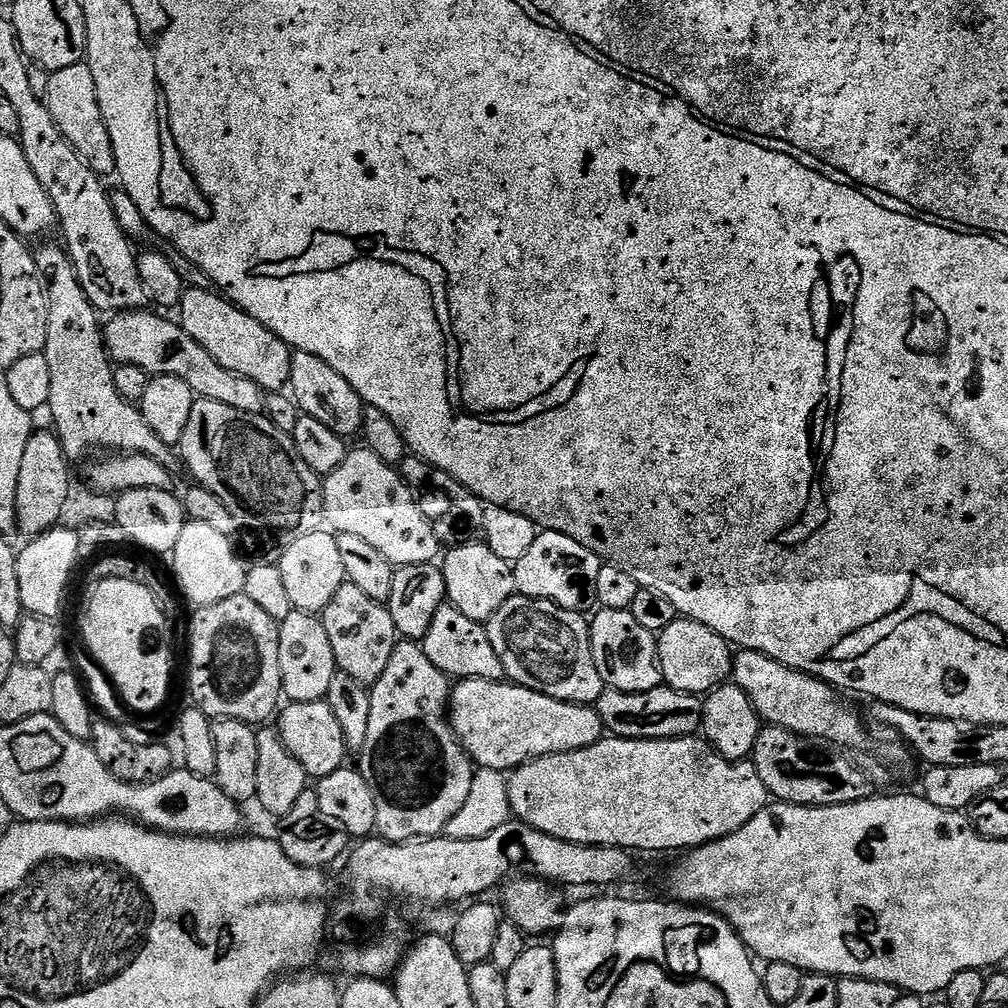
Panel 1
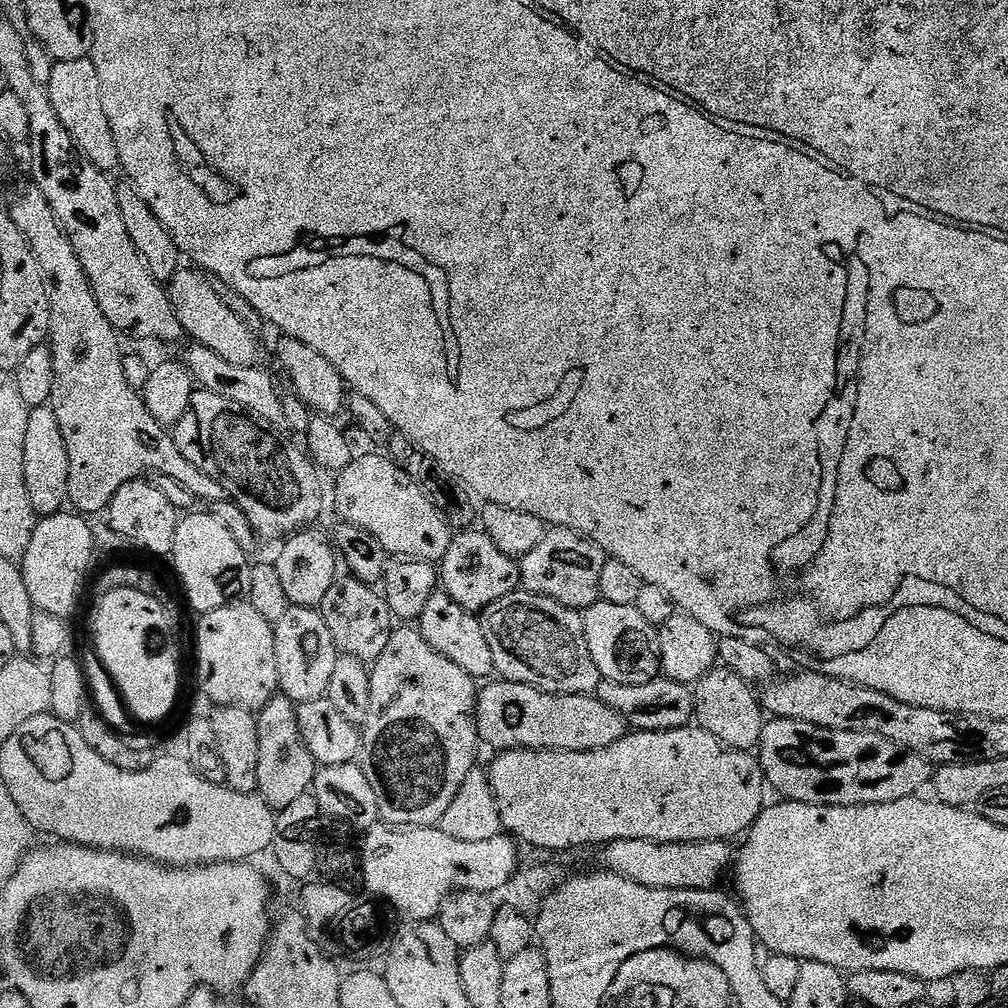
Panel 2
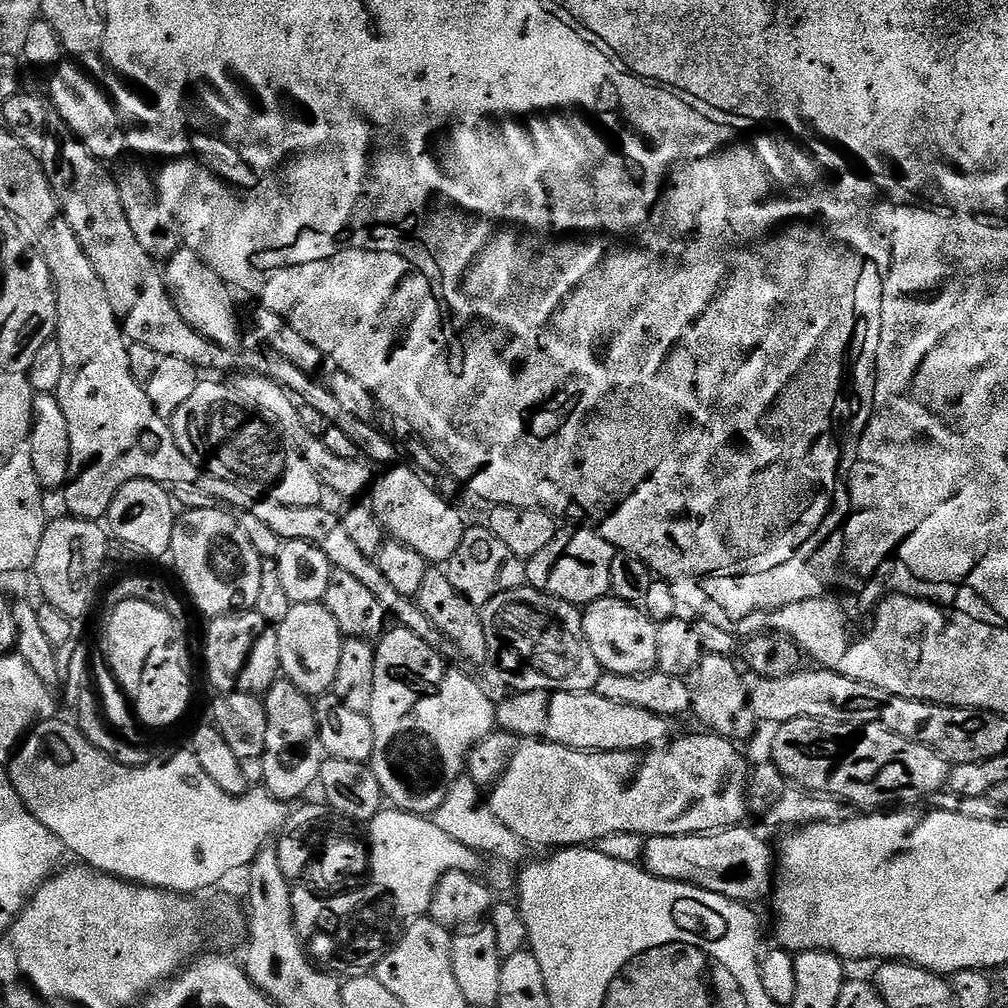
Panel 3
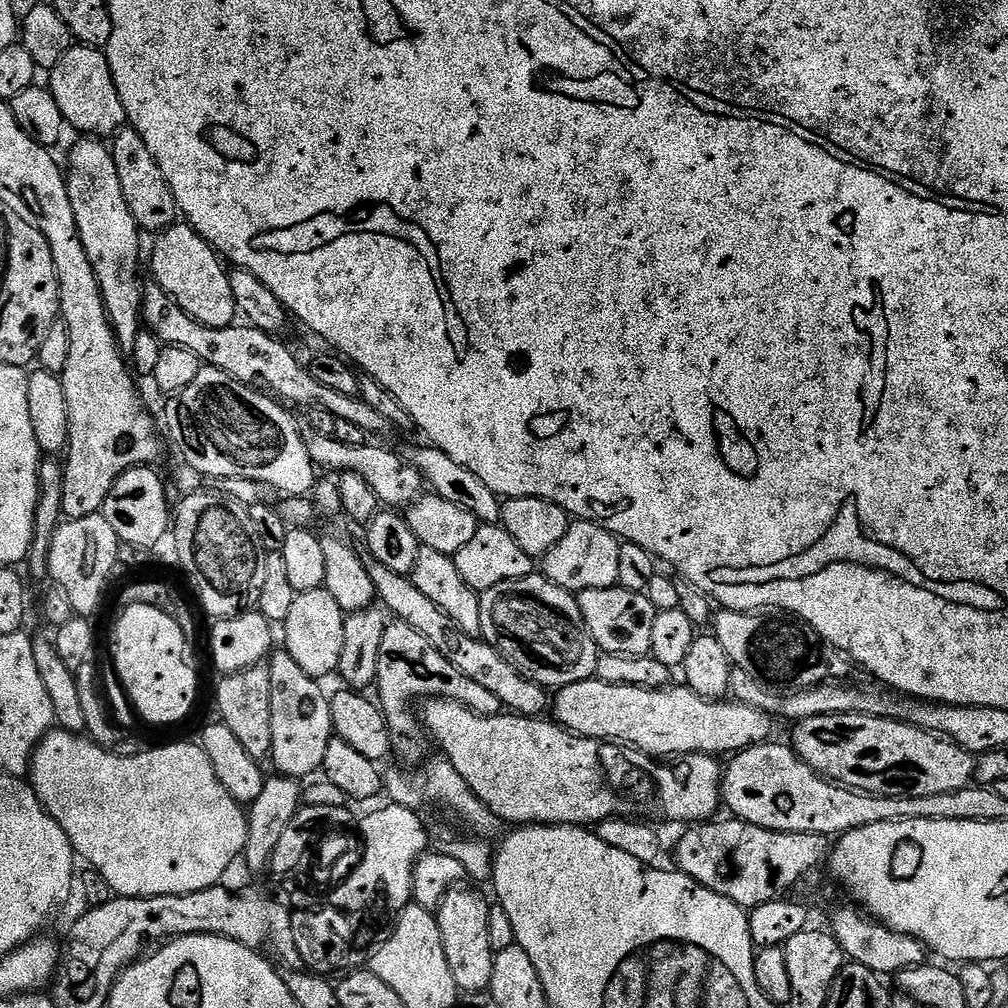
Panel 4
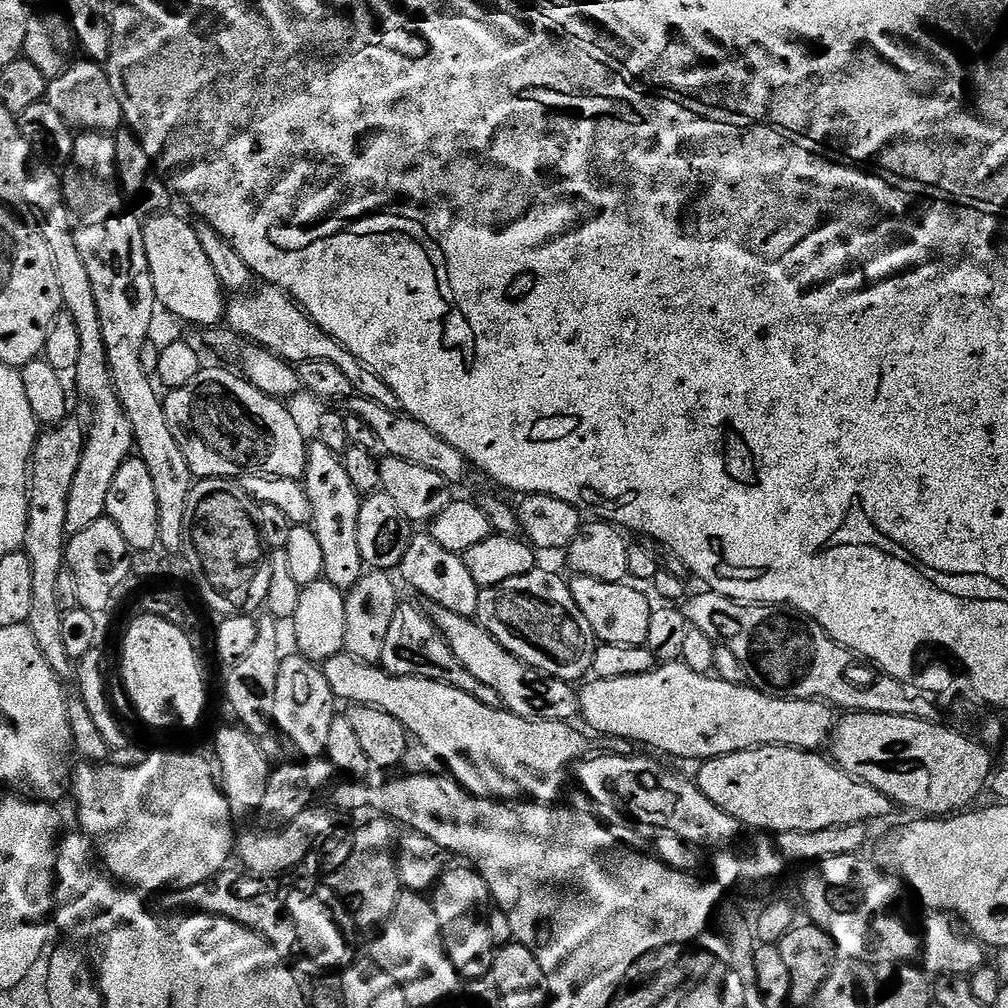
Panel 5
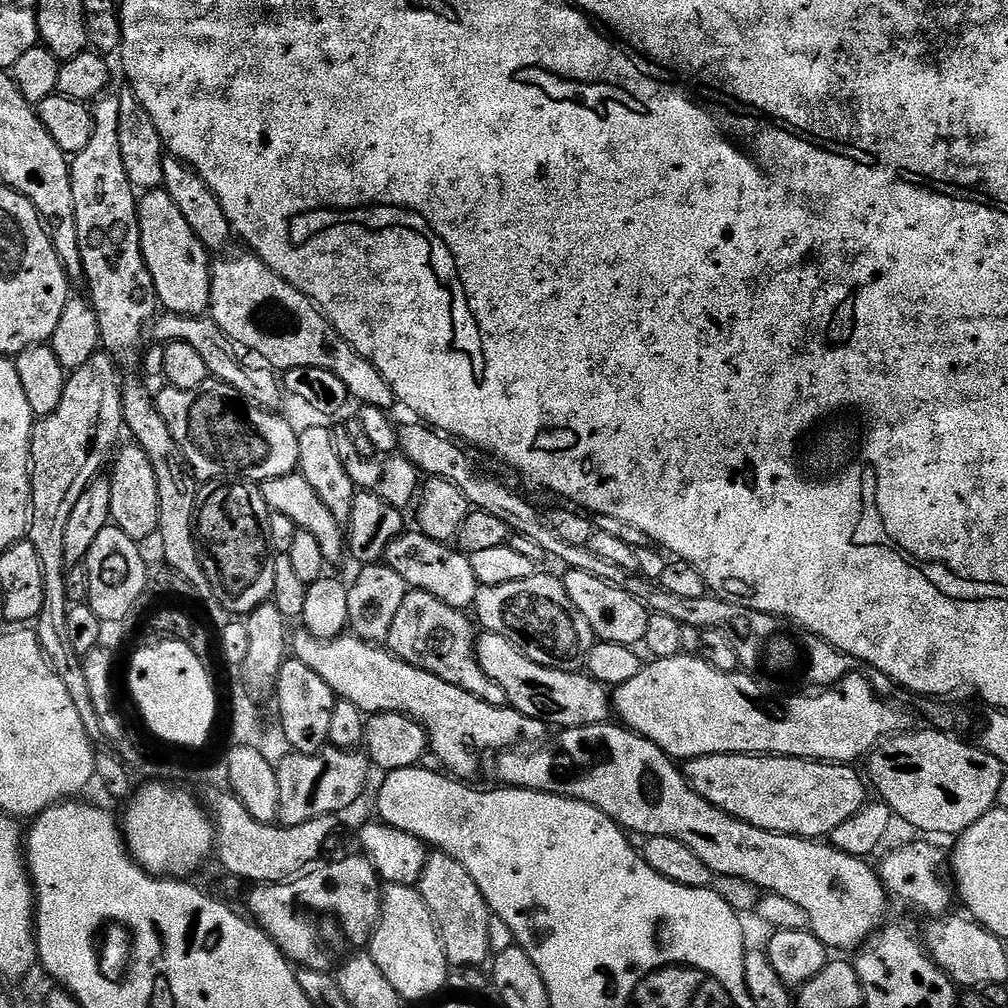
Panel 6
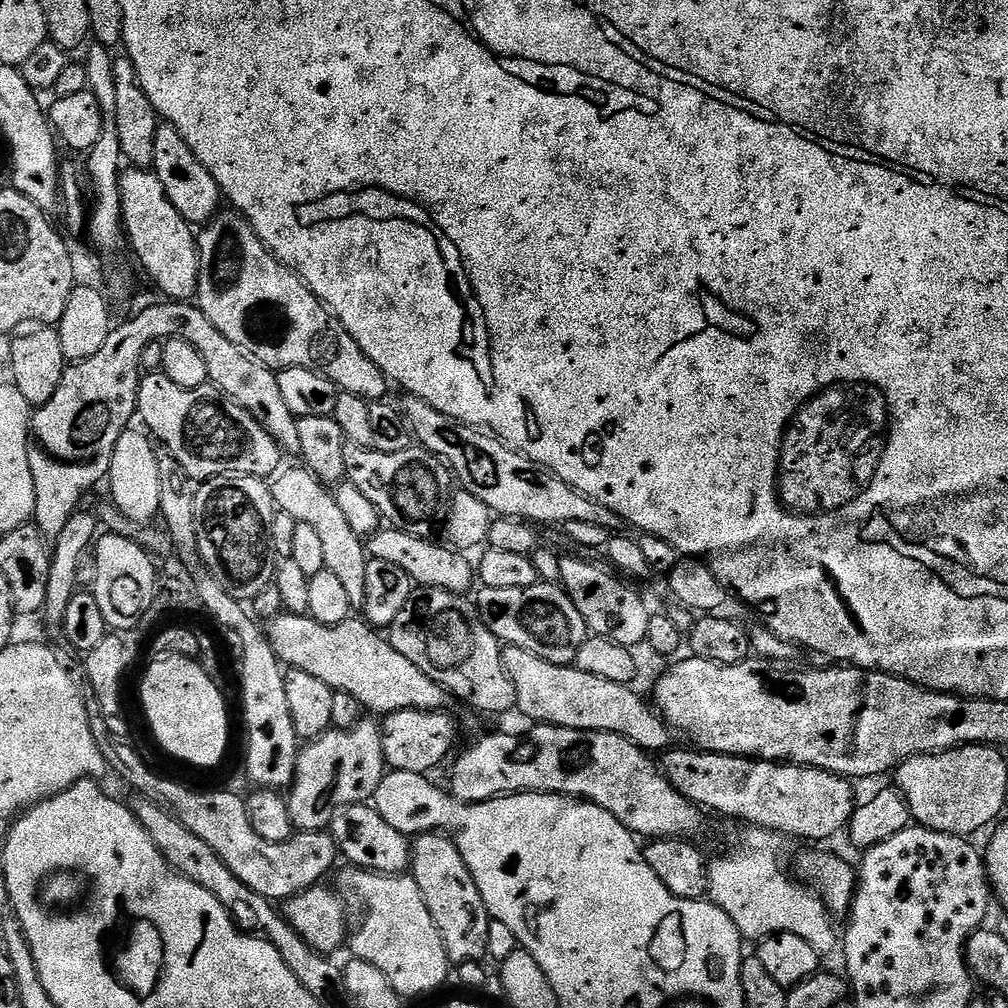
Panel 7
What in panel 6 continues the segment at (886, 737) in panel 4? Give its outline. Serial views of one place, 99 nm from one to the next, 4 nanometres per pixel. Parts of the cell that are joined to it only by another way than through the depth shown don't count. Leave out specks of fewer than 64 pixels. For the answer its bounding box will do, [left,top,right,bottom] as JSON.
[866,726,1006,837]

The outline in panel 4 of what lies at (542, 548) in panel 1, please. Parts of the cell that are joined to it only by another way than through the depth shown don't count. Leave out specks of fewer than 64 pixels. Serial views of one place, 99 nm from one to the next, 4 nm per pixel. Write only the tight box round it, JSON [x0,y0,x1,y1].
[542,519,621,594]

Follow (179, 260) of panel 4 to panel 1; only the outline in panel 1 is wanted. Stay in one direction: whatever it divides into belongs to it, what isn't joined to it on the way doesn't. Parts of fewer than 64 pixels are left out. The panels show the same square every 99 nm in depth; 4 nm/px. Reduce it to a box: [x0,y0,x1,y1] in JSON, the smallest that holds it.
[178,288,293,394]

